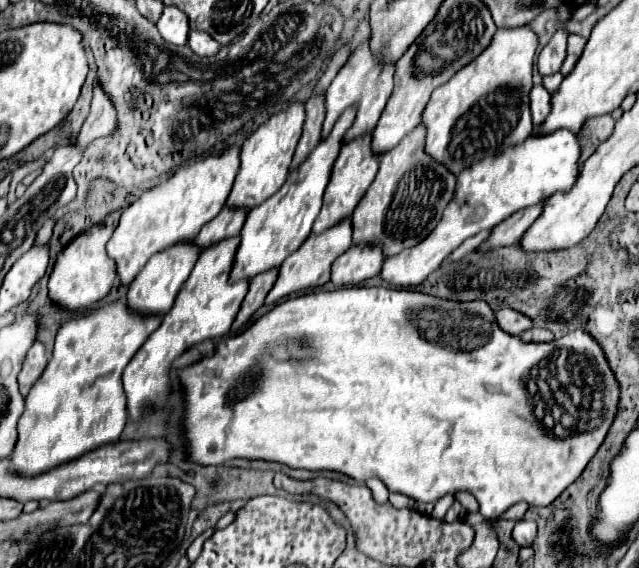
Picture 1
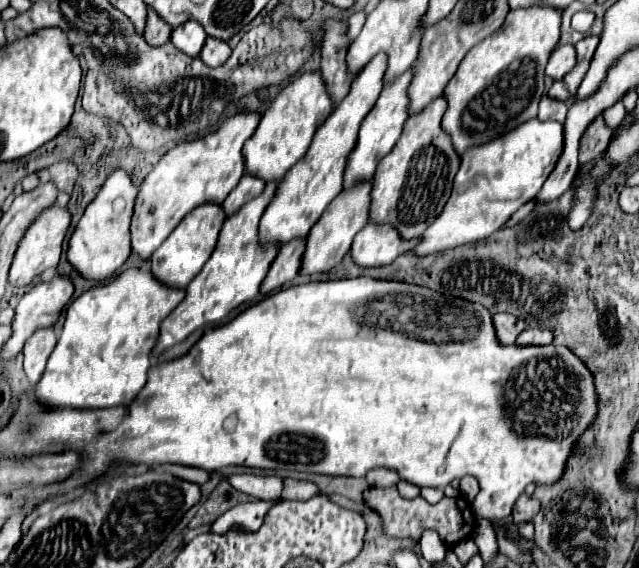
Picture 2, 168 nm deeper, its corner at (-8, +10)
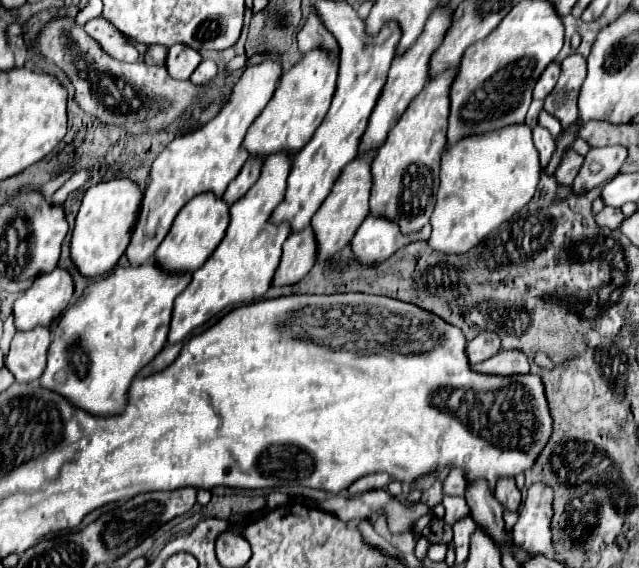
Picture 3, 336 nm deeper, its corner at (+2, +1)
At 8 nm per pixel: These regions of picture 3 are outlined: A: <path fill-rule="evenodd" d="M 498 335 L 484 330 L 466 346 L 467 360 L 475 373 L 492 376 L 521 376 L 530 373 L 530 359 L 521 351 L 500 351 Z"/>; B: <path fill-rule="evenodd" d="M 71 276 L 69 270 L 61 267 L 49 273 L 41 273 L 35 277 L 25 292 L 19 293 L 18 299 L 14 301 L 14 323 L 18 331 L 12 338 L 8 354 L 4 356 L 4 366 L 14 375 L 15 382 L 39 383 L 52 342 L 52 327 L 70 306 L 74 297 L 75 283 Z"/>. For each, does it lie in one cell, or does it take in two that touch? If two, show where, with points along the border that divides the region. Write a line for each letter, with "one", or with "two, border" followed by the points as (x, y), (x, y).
A: two, border (500, 351), (485, 359), (470, 366)
B: two, border (51, 327), (37, 325), (28, 330), (18, 330)

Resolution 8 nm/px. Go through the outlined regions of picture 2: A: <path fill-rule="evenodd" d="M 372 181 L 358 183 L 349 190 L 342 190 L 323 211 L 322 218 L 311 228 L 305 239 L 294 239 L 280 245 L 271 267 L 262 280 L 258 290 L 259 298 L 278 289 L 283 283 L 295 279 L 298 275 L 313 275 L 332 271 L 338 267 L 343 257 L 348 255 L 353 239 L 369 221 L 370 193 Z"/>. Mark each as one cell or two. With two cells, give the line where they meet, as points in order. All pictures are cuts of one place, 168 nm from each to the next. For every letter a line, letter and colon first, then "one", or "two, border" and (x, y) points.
A: two, border (304, 239), (301, 257), (298, 274)

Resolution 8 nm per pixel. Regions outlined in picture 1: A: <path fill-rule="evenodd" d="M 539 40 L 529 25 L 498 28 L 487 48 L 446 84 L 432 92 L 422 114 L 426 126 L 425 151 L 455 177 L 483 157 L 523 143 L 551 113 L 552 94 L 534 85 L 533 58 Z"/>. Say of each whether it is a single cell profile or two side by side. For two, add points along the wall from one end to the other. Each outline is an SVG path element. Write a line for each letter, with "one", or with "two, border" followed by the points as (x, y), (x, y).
A: two, border (533, 84), (529, 93), (529, 110), (531, 123), (535, 131)

